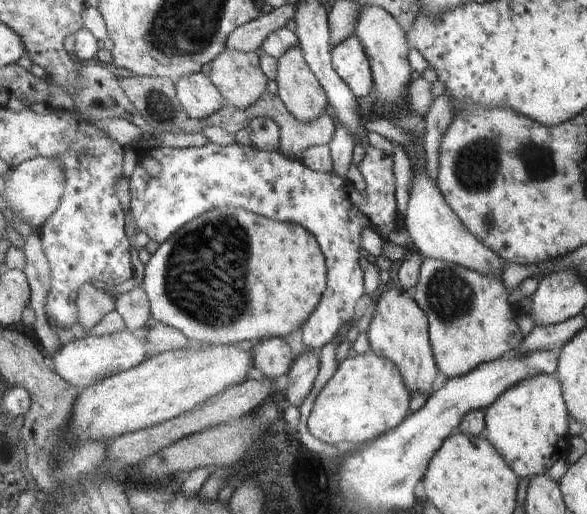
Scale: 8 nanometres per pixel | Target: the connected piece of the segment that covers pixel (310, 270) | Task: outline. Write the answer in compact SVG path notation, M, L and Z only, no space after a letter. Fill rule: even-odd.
M235 207L219 208L219 210L212 210L206 215L196 218L193 222L187 224L185 228L182 228L177 235L173 236L169 242L160 245L146 265L144 278L147 284L144 289L149 294L154 318L161 323L179 328L199 345L208 346L235 344L245 342L245 340L261 339L262 341L272 338L287 338L294 330L301 328L317 310L318 304L322 302L327 282L326 260L319 248L318 240L315 240L314 233L303 228L303 225L295 224L295 222L279 222L266 216L259 216L259 214L249 212L244 208Z

